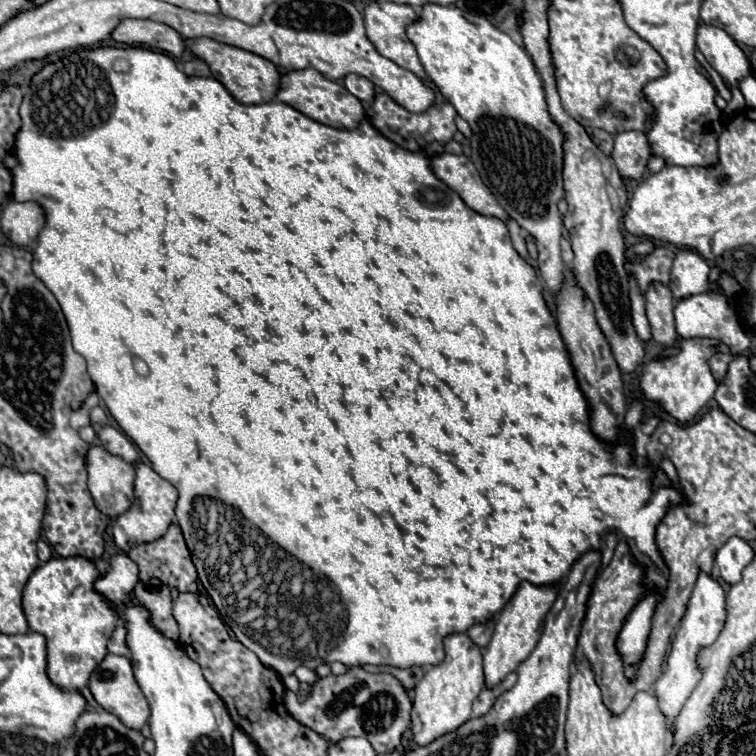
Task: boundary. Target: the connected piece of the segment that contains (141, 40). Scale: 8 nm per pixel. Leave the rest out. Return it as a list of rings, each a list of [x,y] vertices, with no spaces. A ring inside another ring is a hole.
[[[122,19],[118,27],[112,31],[112,39],[130,47],[146,47],[152,51],[170,53],[172,57],[180,57],[186,49],[184,39],[178,31],[164,23],[148,21],[148,19]]]

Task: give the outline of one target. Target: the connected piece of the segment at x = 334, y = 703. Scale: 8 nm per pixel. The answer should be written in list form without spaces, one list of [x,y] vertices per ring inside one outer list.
[[[350,667],[344,675],[328,675],[326,679],[316,681],[312,693],[302,703],[298,703],[292,691],[286,691],[284,701],[294,719],[328,741],[338,743],[346,737],[364,737],[372,743],[376,753],[392,753],[400,745],[402,735],[410,729],[412,705],[398,679],[388,673],[372,675],[362,667]]]

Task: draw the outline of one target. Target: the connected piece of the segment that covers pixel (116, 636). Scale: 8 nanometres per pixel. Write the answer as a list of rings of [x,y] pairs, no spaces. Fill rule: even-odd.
[[[118,625],[108,641],[108,653],[114,653],[114,655],[124,655],[124,657],[130,657],[132,653],[128,651],[128,643],[126,643],[126,627],[124,625]]]

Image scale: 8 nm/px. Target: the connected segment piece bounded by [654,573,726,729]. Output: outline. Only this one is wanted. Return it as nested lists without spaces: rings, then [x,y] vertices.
[[[700,573],[694,593],[688,601],[686,615],[682,617],[678,633],[672,641],[672,651],[668,655],[668,667],[662,673],[662,677],[654,683],[654,695],[658,699],[658,707],[660,707],[662,715],[666,717],[666,723],[670,729],[672,729],[672,723],[676,721],[676,715],[680,713],[680,707],[684,707],[684,703],[688,701],[688,695],[692,695],[696,683],[700,681],[700,665],[696,663],[696,655],[704,647],[710,647],[718,639],[724,623],[726,623],[724,589],[710,575]]]

